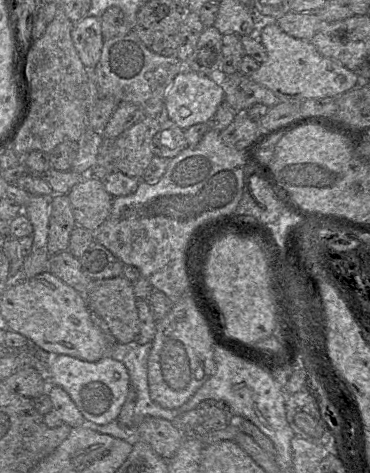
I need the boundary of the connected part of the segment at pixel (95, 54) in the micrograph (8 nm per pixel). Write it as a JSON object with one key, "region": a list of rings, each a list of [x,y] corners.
{"region":[[[86,16],[75,22],[72,41],[83,65],[92,70],[100,60],[104,42],[100,18]]]}

